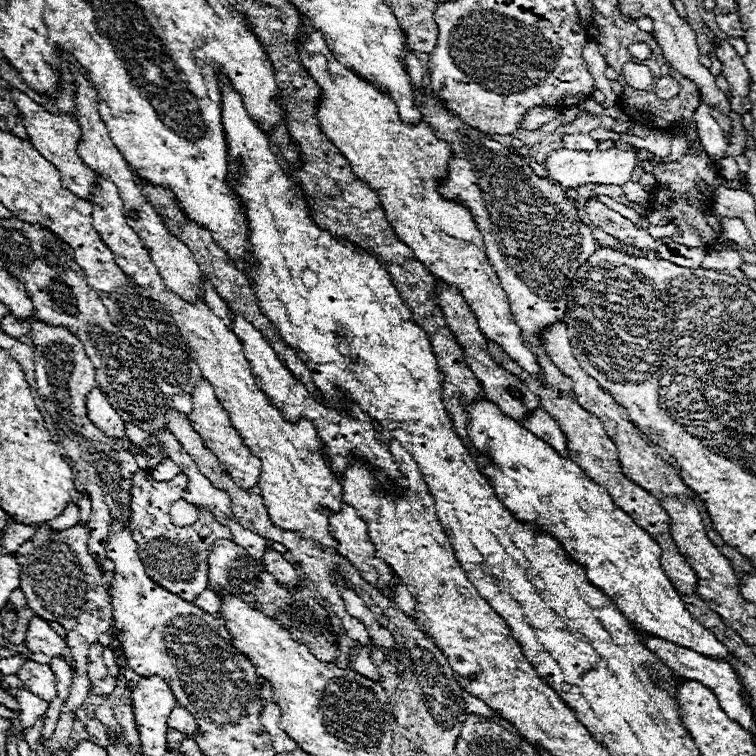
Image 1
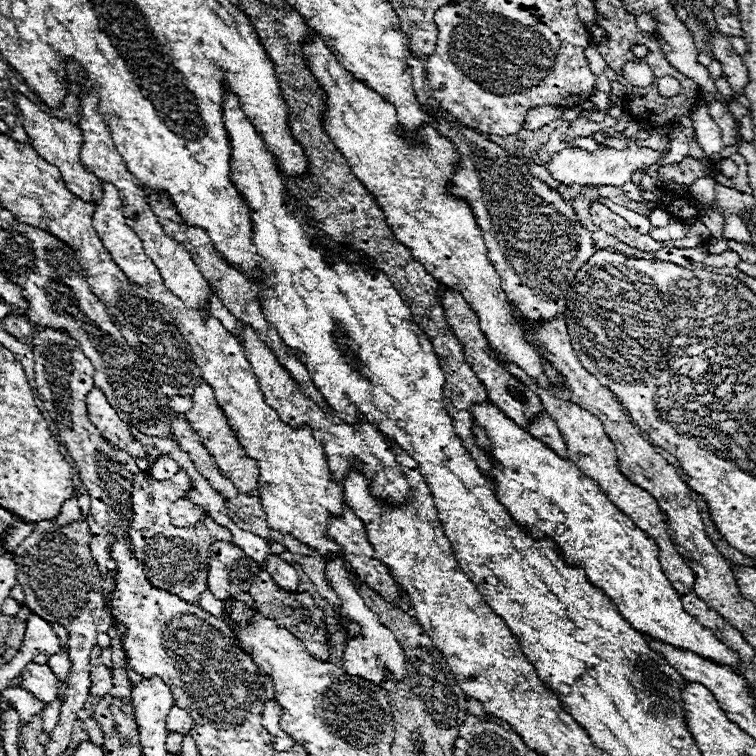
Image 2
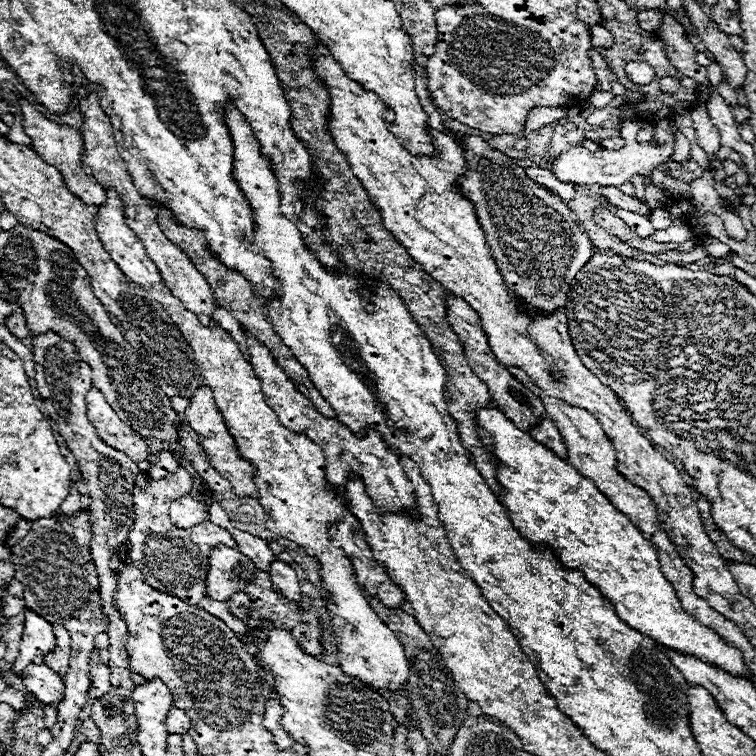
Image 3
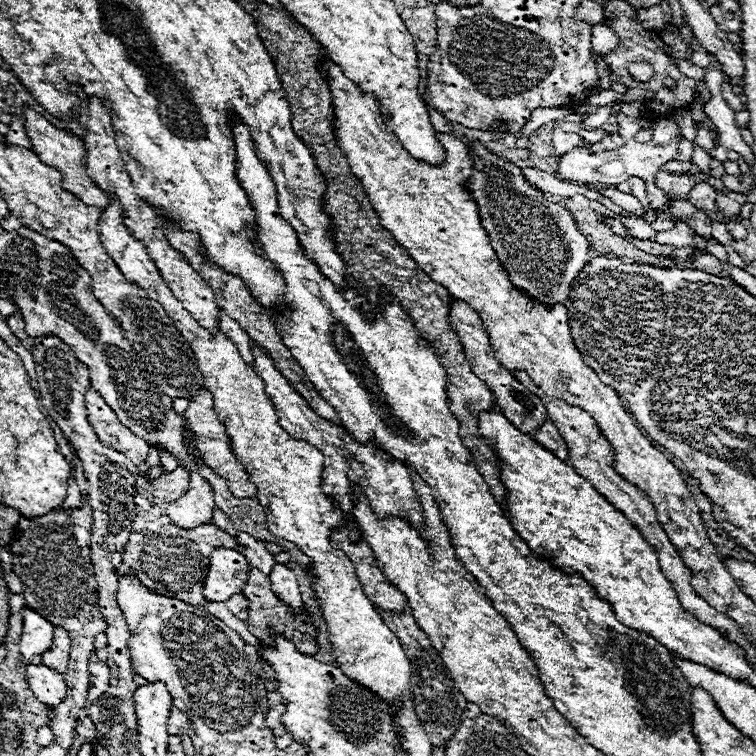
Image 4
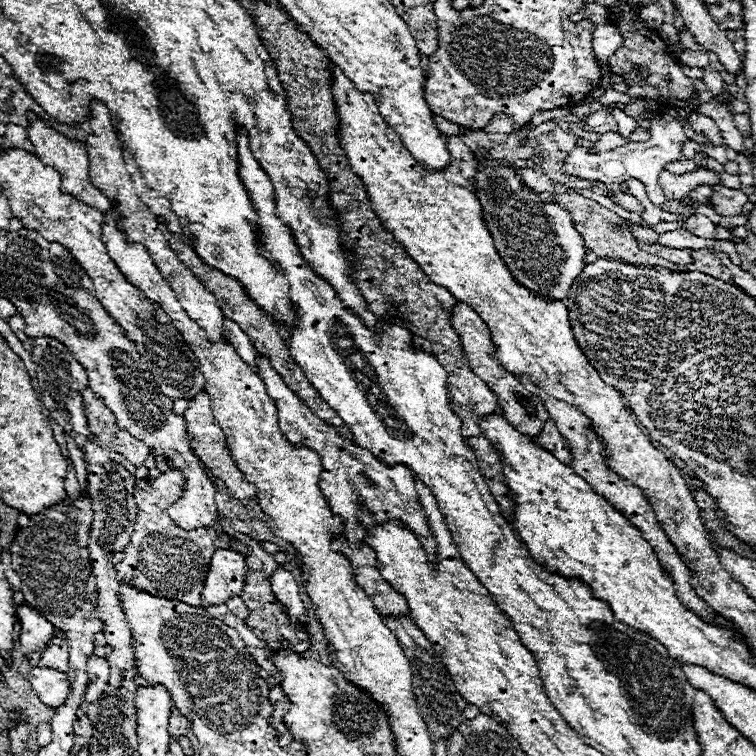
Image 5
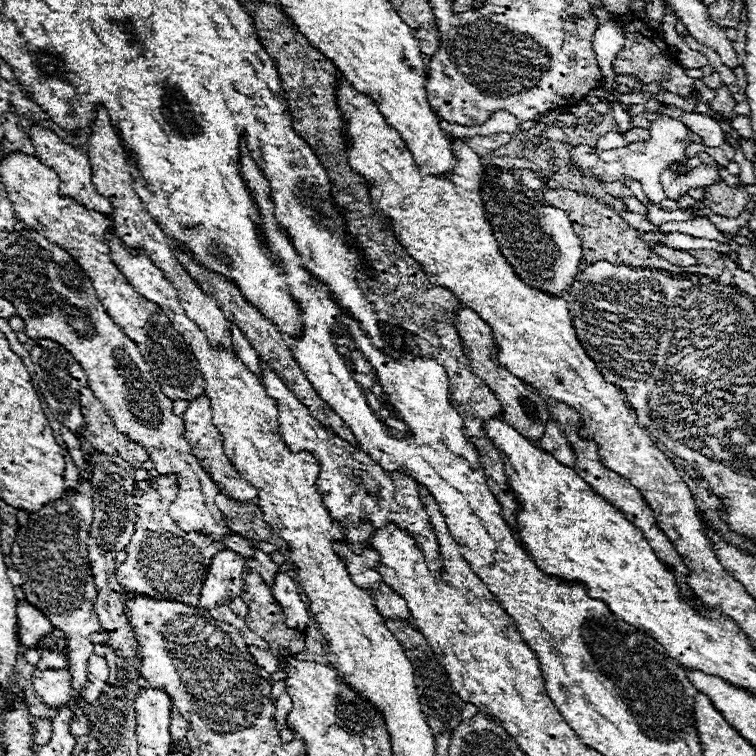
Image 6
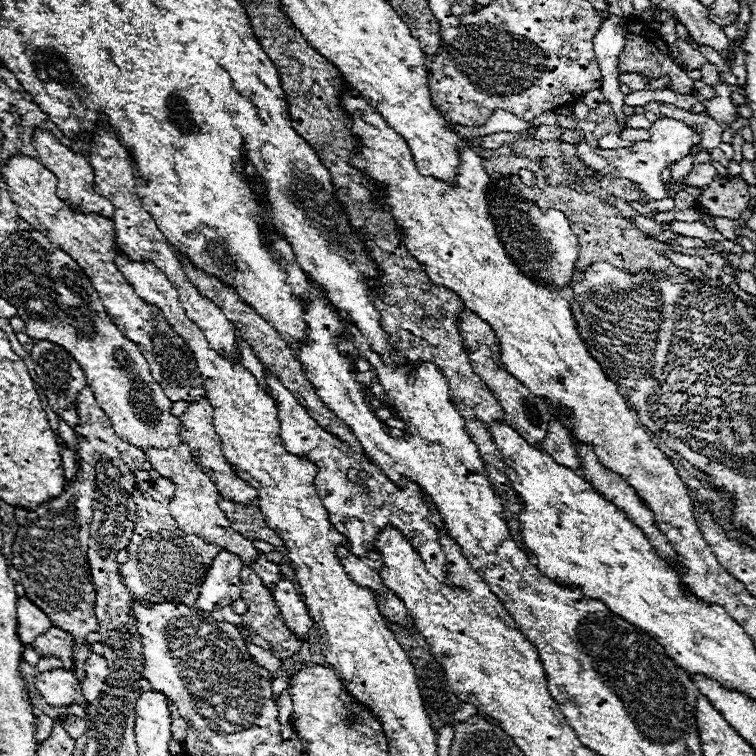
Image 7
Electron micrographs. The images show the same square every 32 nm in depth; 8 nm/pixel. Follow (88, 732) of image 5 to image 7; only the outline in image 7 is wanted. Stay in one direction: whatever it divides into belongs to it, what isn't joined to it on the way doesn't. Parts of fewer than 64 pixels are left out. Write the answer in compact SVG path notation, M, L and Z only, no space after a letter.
M68 716L68 720L66 720L66 728L68 728L68 734L76 740L76 738L80 738L82 734L86 734L86 730L88 730L88 726L86 726L86 720L84 718L78 718L78 716Z

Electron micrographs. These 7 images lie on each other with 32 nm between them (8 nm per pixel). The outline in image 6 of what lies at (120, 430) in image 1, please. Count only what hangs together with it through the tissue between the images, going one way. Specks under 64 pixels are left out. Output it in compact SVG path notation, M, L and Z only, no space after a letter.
M90 388L82 390L80 396L82 414L86 420L86 430L90 432L90 444L94 448L100 448L108 454L118 454L124 460L128 460L134 468L142 468L142 464L148 460L146 448L142 444L128 440L124 434L120 434L112 422L112 416L104 410L100 400L92 394Z

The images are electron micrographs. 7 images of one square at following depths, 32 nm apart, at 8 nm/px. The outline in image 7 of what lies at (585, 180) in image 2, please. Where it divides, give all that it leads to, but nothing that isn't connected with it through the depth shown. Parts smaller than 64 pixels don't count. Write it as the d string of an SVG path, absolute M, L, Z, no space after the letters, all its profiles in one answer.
M662 116L652 124L650 140L636 142L634 146L630 146L626 150L598 150L588 144L578 144L576 156L594 174L598 174L602 178L610 178L610 180L628 178L628 180L640 184L642 190L650 196L650 200L662 200L662 198L666 198L666 190L660 180L662 170L666 170L672 162L682 160L688 154L690 146L698 144L698 142L700 142L700 136L688 124L668 118L668 116Z

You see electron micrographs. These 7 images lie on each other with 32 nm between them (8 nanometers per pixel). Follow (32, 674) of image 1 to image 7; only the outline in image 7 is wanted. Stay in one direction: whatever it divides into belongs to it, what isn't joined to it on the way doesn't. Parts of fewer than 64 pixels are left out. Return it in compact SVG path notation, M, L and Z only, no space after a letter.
M64 668L36 672L34 686L50 706L60 708L60 706L72 706L72 704L86 704L72 672Z

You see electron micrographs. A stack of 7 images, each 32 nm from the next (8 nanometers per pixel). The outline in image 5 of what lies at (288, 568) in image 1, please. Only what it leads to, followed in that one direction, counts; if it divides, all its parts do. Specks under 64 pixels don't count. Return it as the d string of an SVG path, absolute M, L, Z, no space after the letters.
M278 566L276 572L270 576L270 582L272 582L272 592L276 594L276 598L288 608L290 620L306 622L308 614L306 614L304 602L300 598L300 586L296 584L294 574L290 570L284 570L282 566Z

